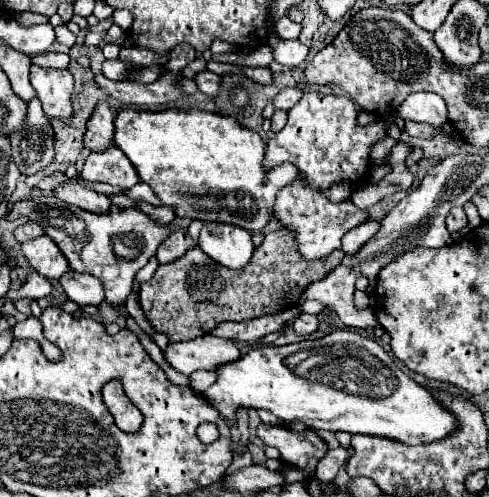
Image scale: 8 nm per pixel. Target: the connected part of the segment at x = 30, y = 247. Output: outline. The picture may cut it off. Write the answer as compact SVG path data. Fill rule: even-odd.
M39 236L23 242L21 252L27 262L47 280L57 280L65 270L69 270L65 256L49 236Z

